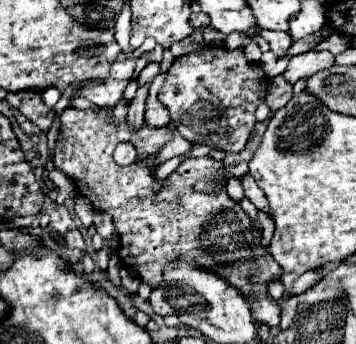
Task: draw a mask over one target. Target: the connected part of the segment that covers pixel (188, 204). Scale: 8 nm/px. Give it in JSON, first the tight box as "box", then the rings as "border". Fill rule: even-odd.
{"box":[54,100,282,298],"border":[[[124,100],[118,102],[118,106],[112,110],[112,114],[108,110],[100,110],[100,114],[94,114],[92,110],[66,108],[60,116],[60,140],[56,144],[56,154],[54,154],[54,166],[58,170],[62,170],[76,184],[78,192],[82,196],[90,198],[90,202],[96,210],[108,212],[114,216],[114,226],[120,232],[120,248],[118,248],[120,260],[128,268],[132,268],[140,276],[140,280],[148,282],[152,288],[154,288],[154,284],[158,284],[158,280],[162,280],[164,264],[174,260],[174,256],[182,256],[182,260],[196,260],[204,268],[212,268],[212,272],[216,272],[224,280],[230,280],[230,284],[234,284],[238,290],[242,290],[242,294],[246,298],[264,296],[268,292],[268,280],[278,280],[282,270],[278,268],[274,258],[262,248],[260,230],[256,230],[252,226],[246,212],[240,208],[238,202],[228,198],[224,188],[222,188],[222,192],[216,192],[216,194],[194,192],[194,182],[204,176],[214,176],[214,172],[220,172],[222,162],[210,160],[206,156],[190,158],[190,160],[184,160],[178,166],[178,170],[172,176],[168,176],[166,180],[156,180],[152,176],[154,168],[142,168],[138,164],[118,166],[112,160],[112,152],[118,142],[132,140],[138,154],[146,156],[146,154],[156,154],[168,140],[174,138],[172,126],[168,126],[168,128],[142,126],[138,132],[132,132],[126,122],[126,112],[128,112],[128,106]]]}

